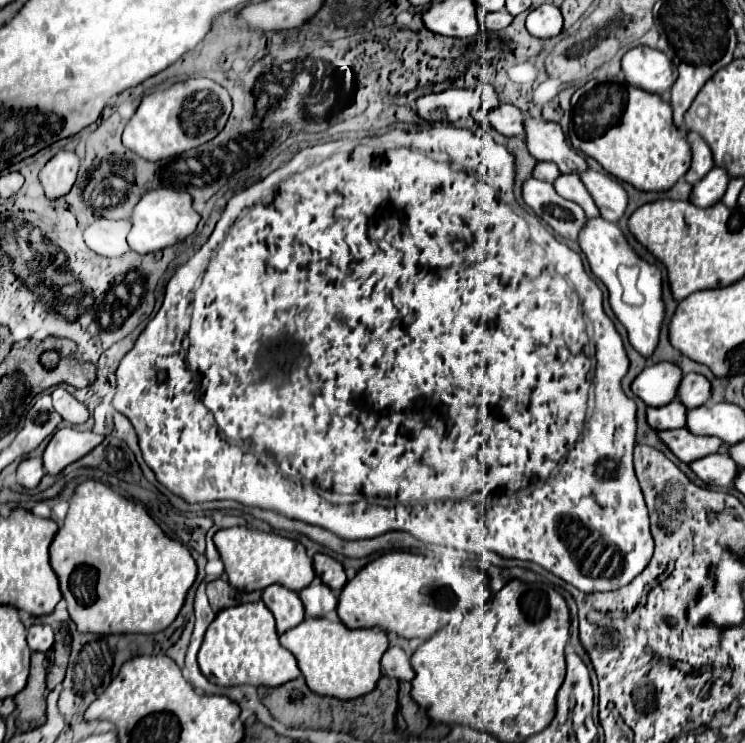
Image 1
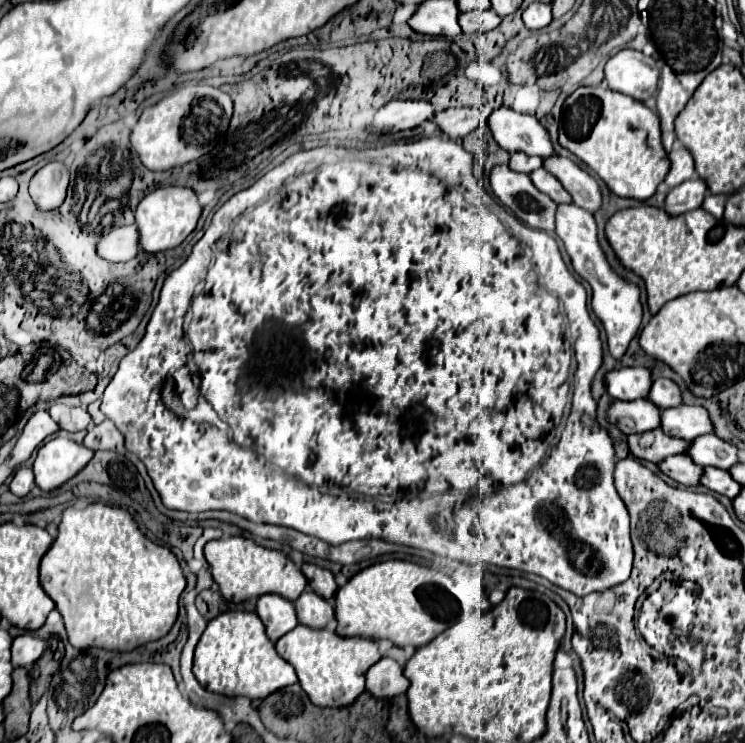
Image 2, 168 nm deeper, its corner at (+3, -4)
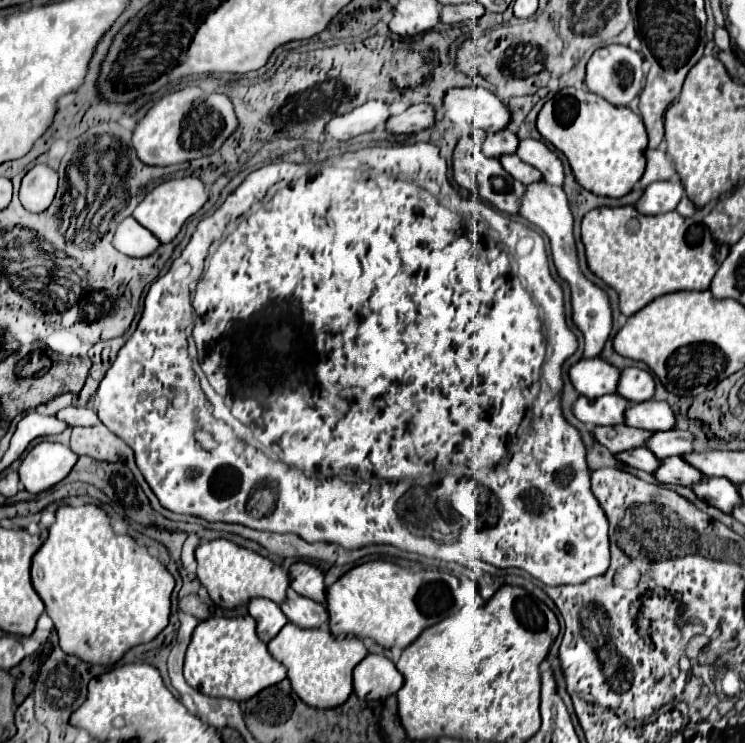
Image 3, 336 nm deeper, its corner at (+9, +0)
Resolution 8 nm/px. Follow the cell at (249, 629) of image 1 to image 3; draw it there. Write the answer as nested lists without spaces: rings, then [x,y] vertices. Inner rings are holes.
[[[210,617],[198,623],[186,651],[184,677],[190,687],[204,691],[210,697],[228,697],[246,701],[266,687],[286,679],[286,667],[280,665],[268,651],[266,643],[256,635],[256,623],[246,617]]]

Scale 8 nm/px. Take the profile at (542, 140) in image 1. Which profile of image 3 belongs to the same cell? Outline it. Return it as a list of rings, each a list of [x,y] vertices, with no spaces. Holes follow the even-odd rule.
[[[484,87],[452,89],[444,97],[444,103],[448,117],[464,115],[466,121],[478,129],[484,129],[486,133],[502,131],[512,121],[512,111],[508,105],[504,105],[494,93],[486,91]]]

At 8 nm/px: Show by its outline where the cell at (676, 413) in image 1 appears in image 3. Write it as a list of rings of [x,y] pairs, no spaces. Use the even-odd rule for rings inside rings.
[[[604,395],[596,399],[578,397],[574,403],[574,415],[590,425],[624,425],[628,407],[630,401],[620,395]]]

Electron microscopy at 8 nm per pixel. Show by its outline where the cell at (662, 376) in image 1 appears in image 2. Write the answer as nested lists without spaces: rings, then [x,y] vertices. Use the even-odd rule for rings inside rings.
[[[616,367],[608,371],[604,377],[604,387],[612,399],[634,401],[640,397],[648,397],[650,391],[650,371],[646,367]]]

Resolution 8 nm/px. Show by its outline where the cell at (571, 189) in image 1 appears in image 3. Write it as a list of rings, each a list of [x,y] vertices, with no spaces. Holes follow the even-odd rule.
[[[518,155],[514,157],[500,157],[500,163],[504,165],[504,169],[518,181],[522,181],[524,185],[530,185],[530,183],[538,183],[542,181],[542,173],[538,169],[532,169],[532,165],[524,163]]]

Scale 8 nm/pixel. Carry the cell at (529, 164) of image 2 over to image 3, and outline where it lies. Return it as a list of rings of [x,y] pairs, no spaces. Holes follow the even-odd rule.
[[[504,129],[500,133],[488,135],[484,139],[484,143],[482,143],[482,149],[484,149],[484,153],[488,157],[496,157],[498,159],[498,157],[504,157],[504,155],[514,155],[516,149],[518,149],[518,143],[520,143],[518,137],[512,131]]]

